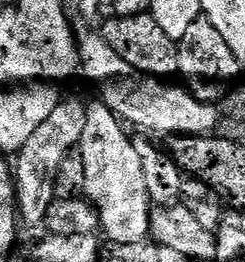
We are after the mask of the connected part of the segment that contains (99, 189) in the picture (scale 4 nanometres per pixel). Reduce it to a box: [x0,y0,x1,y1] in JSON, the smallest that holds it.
[80,101,152,244]

